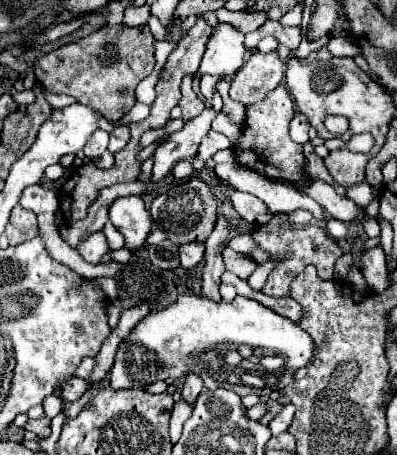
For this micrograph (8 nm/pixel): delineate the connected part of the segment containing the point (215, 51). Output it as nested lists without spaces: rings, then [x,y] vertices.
[[[224,22],[218,24],[206,44],[206,52],[200,62],[200,74],[212,76],[234,76],[244,64],[244,34],[240,30],[226,26]]]

